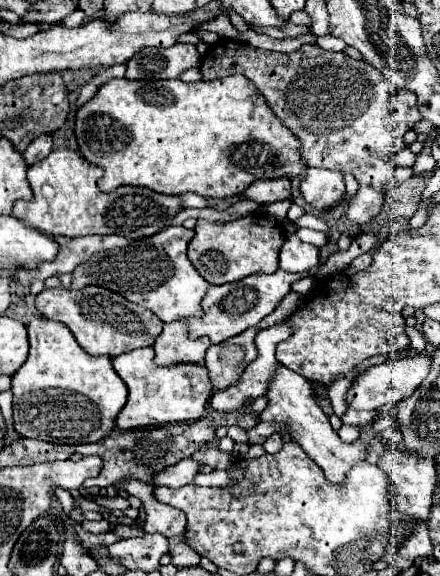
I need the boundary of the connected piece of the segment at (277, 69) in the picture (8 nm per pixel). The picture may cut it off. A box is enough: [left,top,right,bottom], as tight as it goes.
[199,38,423,226]

